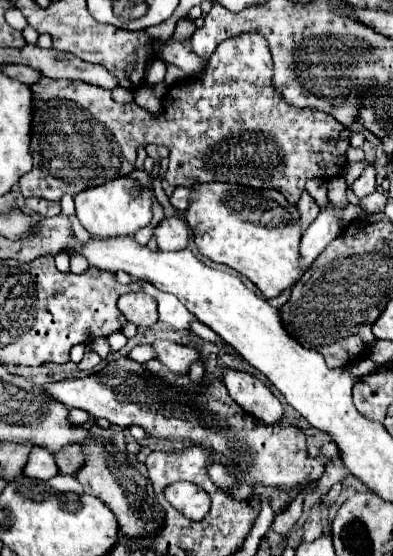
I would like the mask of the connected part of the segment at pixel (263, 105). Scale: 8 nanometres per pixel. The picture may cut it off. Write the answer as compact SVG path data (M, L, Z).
M244 33L244 35L238 35L238 37L232 37L232 39L226 39L224 43L220 43L214 51L214 55L210 57L206 69L198 75L198 77L192 77L188 83L182 83L182 85L174 85L174 87L168 87L168 93L162 101L164 105L164 111L160 115L150 115L148 111L144 111L142 107L138 107L136 103L128 103L128 105L120 105L116 103L110 95L108 89L104 87L96 87L96 85L90 85L90 83L82 83L82 81L56 81L56 79L48 79L48 77L42 77L38 79L34 85L30 85L30 91L32 91L32 97L34 97L34 113L32 113L32 143L30 143L30 153L32 153L32 159L34 159L34 167L32 171L28 171L26 175L20 177L18 185L20 185L20 191L24 197L32 197L32 195L38 195L38 197L44 197L44 199L52 199L52 201L60 201L60 197L64 193L70 193L70 195L76 195L84 189L90 189L90 187L96 187L96 185L102 185L110 179L116 179L116 177L122 177L122 175L128 175L134 167L134 161L136 161L136 147L138 145L148 145L148 143L156 143L156 145L164 145L168 147L170 151L170 167L166 171L166 181L172 183L172 185L184 185L184 187L194 187L194 185L200 185L200 183L206 183L206 181L226 181L226 183L242 183L242 185L248 185L248 187L258 187L258 189L276 189L280 191L288 201L296 203L300 193L304 191L304 183L312 177L324 177L324 179L330 179L338 173L344 171L346 167L346 149L350 145L350 129L346 129L344 125L340 125L332 115L328 113L322 113L322 111L314 111L314 109L296 109L296 107L290 107L284 103L284 99L280 97L280 93L276 93L270 85L270 77L272 77L272 57L270 57L270 51L268 51L268 45L266 41L258 35L258 33Z

